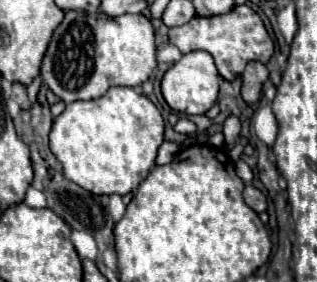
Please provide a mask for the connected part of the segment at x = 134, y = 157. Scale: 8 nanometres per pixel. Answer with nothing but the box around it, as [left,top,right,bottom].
[49,86,163,196]

